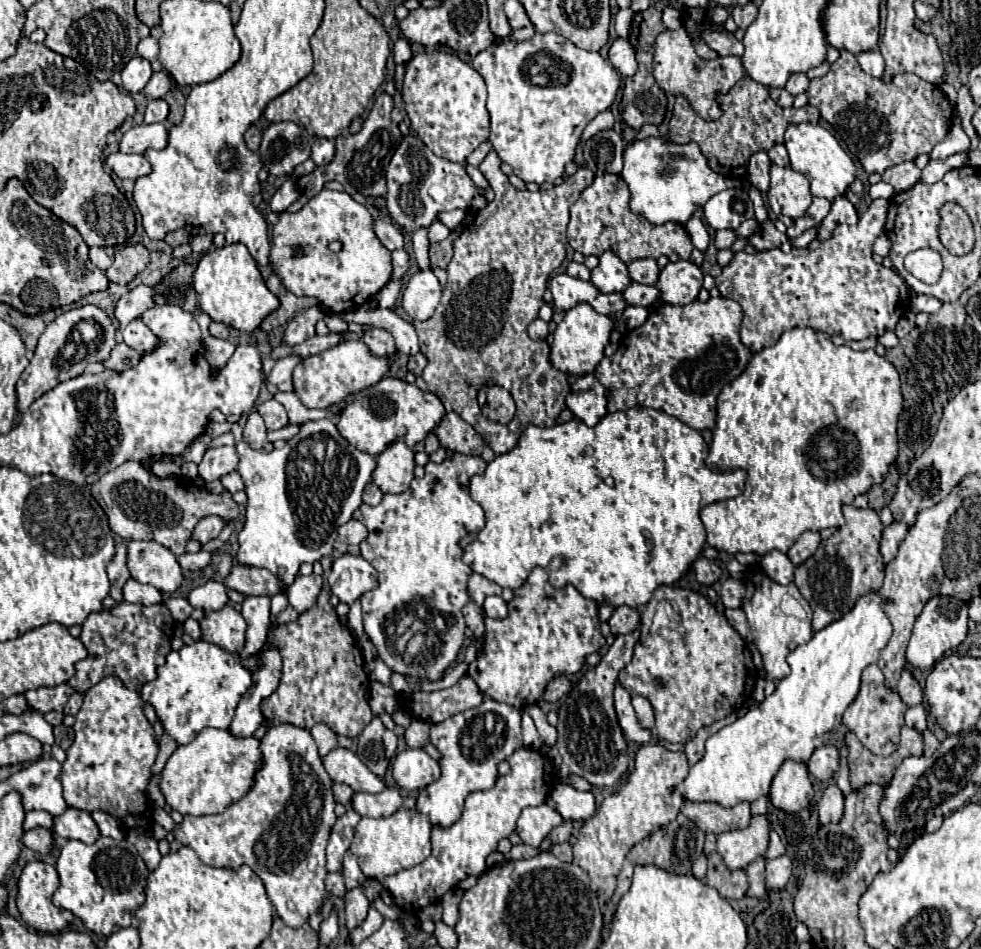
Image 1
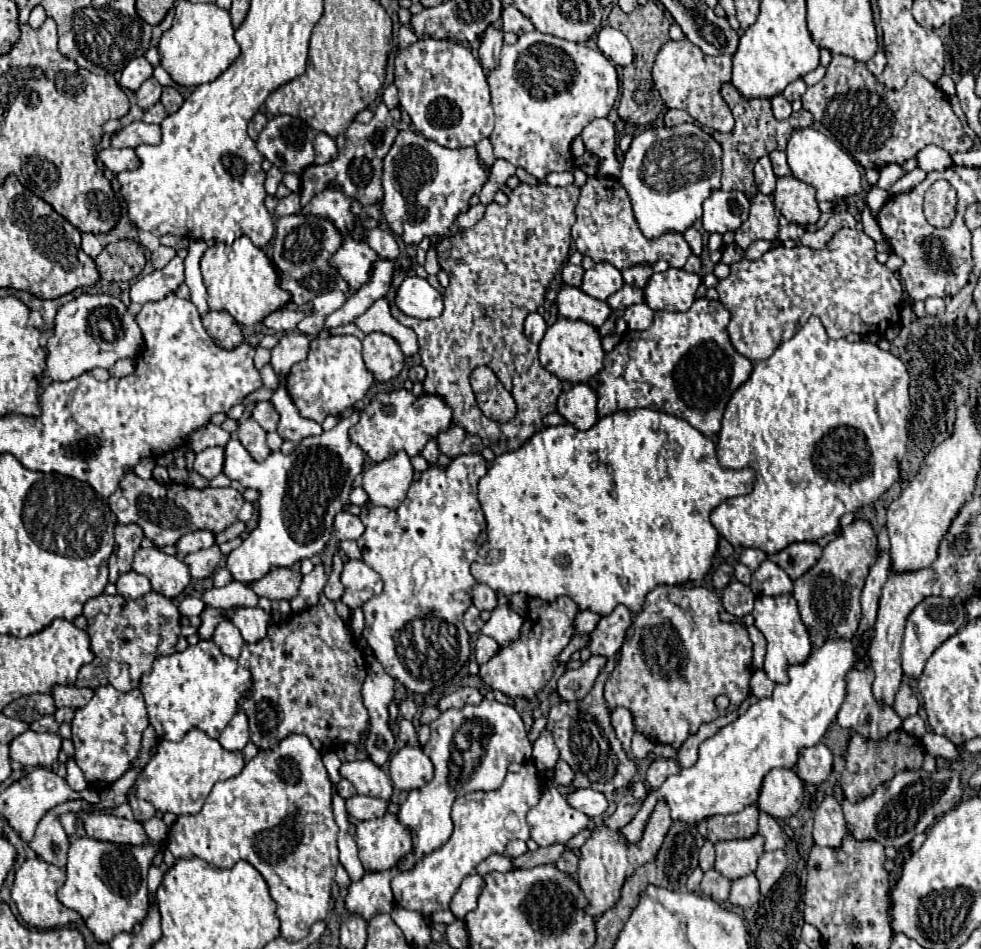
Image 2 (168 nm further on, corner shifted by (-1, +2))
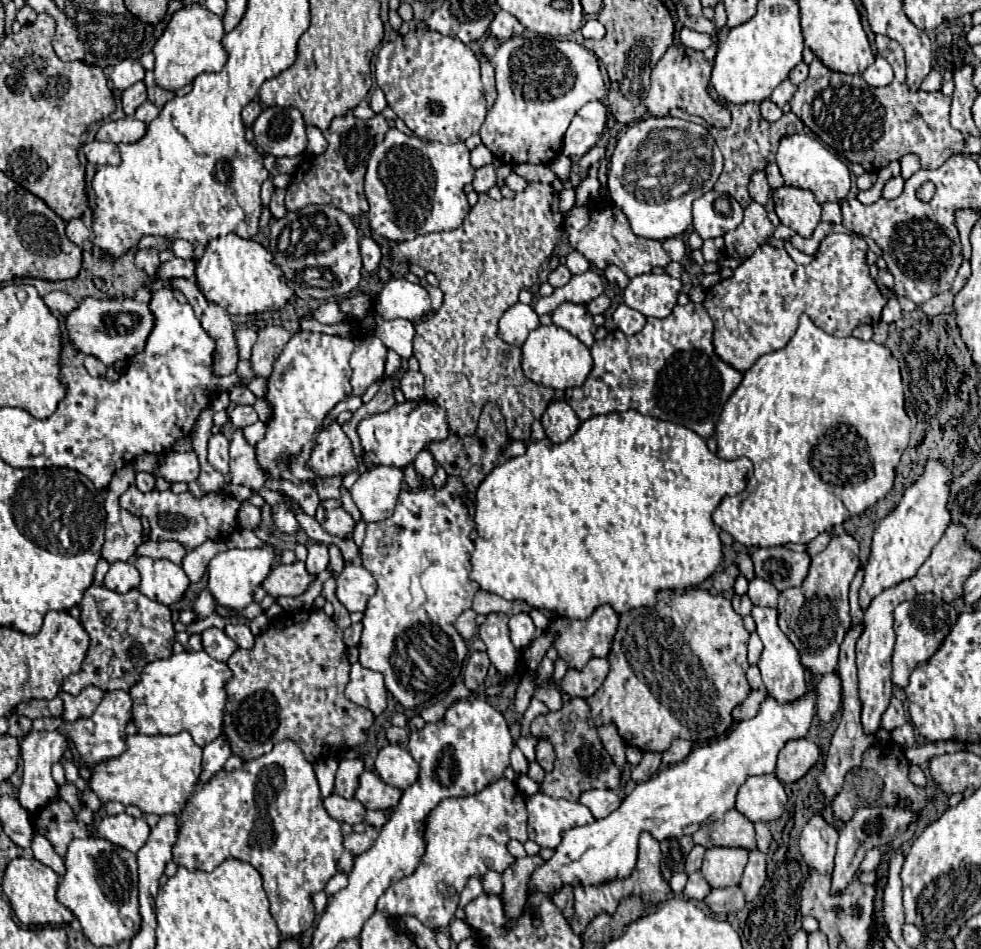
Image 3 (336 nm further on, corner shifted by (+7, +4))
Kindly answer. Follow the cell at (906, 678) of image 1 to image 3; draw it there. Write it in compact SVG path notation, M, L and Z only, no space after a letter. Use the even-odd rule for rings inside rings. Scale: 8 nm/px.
M891 698L891 704L885 710L883 720L881 720L881 728L891 732L891 730L903 726L905 722L907 722L907 716L905 716L905 710L903 710L903 702L897 700L897 698Z

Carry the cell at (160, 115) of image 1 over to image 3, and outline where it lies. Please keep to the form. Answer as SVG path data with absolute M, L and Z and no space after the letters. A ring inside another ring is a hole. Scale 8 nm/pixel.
M151 102L141 104L141 106L137 108L137 112L135 112L135 118L141 120L141 122L145 122L145 124L149 124L151 120L155 120L157 116L159 116L159 108L157 108L155 104L151 104Z

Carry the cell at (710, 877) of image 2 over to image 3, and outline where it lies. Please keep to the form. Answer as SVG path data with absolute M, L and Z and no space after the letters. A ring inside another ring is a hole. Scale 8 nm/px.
M693 872L687 880L687 886L683 890L683 896L687 896L689 900L703 900L707 894L711 892L711 886L705 882L701 872Z

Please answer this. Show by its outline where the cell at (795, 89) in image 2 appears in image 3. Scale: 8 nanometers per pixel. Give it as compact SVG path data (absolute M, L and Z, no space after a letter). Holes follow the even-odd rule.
M783 80L783 82L773 90L771 100L773 100L779 108L783 108L785 104L789 104L789 100L791 100L793 94L795 94L795 90L797 90L797 86L793 86L791 80Z

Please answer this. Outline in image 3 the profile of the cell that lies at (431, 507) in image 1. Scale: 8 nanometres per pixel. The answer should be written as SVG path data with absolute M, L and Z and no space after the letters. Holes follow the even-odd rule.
M447 478L447 484L439 490L433 486L421 486L419 492L401 492L391 518L367 524L365 542L361 546L363 566L377 580L377 594L369 600L363 616L359 664L373 672L381 672L385 676L385 688L407 710L425 704L439 692L449 690L467 656L467 646L455 630L455 620L463 610L471 608L479 584L469 580L469 558L473 550L469 532L473 530L473 514L463 502L463 492L465 486L459 478ZM425 664L435 670L431 680L419 680L419 670Z

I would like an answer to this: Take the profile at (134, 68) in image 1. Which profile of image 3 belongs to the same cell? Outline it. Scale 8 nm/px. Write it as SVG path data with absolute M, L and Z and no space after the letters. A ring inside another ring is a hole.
M127 58L123 62L119 62L115 68L113 68L113 74L111 74L111 82L117 90L127 90L129 86L133 86L135 82L141 82L145 76L145 70L143 66L139 64L139 60L133 60L133 58Z

